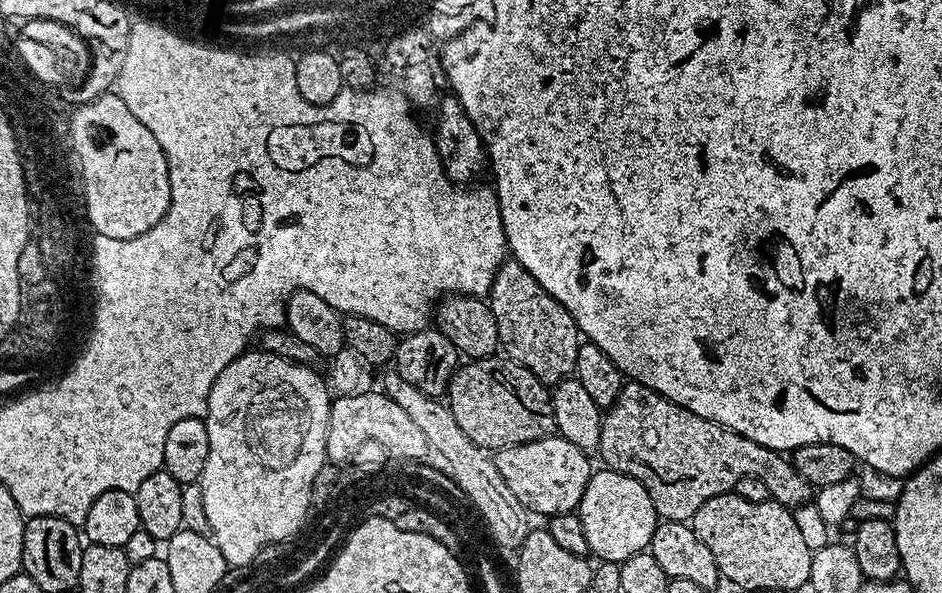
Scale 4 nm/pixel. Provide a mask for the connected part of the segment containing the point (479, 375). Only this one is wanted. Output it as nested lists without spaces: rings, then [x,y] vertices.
[[[507,358],[469,359],[461,363],[448,384],[446,403],[454,414],[454,422],[462,426],[462,434],[466,434],[470,442],[485,450],[510,448],[514,444],[529,444],[556,432],[551,391],[537,376],[530,374],[526,366]]]

